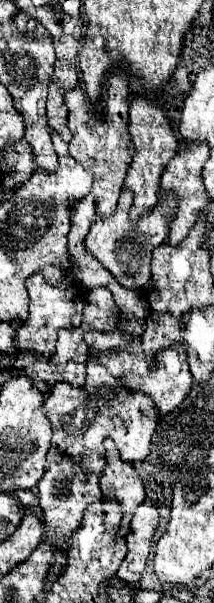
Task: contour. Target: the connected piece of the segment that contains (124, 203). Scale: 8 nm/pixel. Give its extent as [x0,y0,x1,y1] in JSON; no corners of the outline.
[87,189,177,289]

